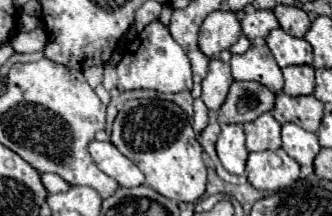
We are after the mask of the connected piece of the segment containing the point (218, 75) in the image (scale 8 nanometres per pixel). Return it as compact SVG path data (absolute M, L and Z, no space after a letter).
M212 58L208 64L208 74L202 80L202 100L208 106L208 110L216 112L222 106L232 82L234 78L230 74L228 64L220 58Z

